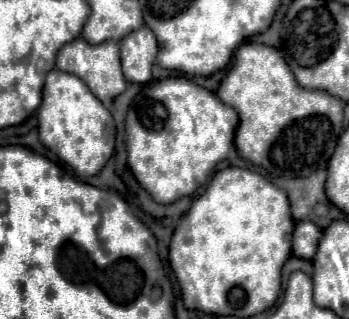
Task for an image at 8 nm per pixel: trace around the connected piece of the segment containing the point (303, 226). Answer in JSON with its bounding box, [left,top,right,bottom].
[292,222,322,260]

